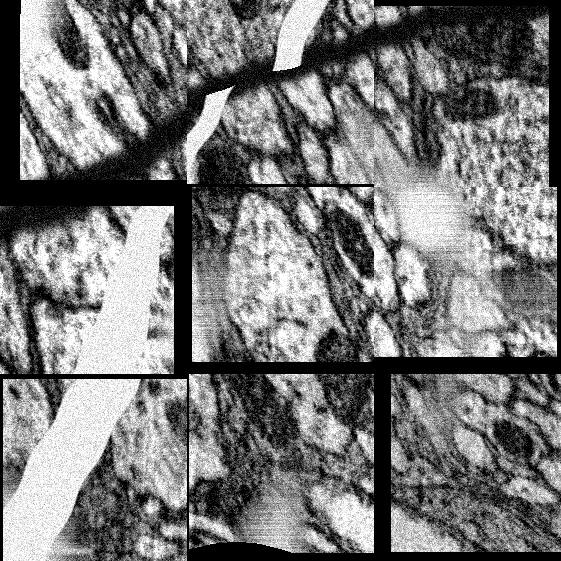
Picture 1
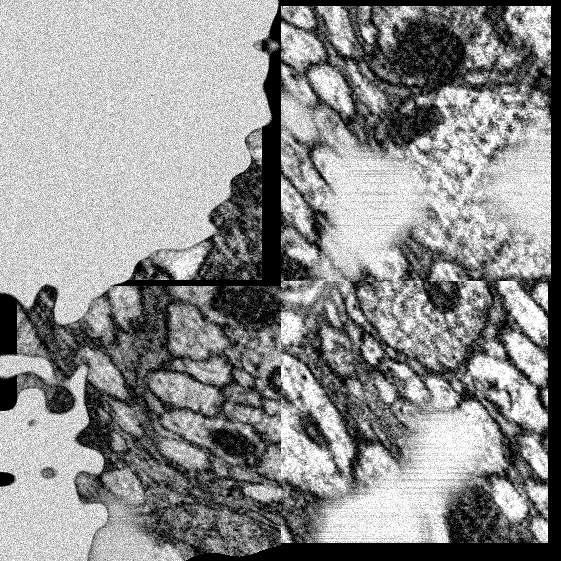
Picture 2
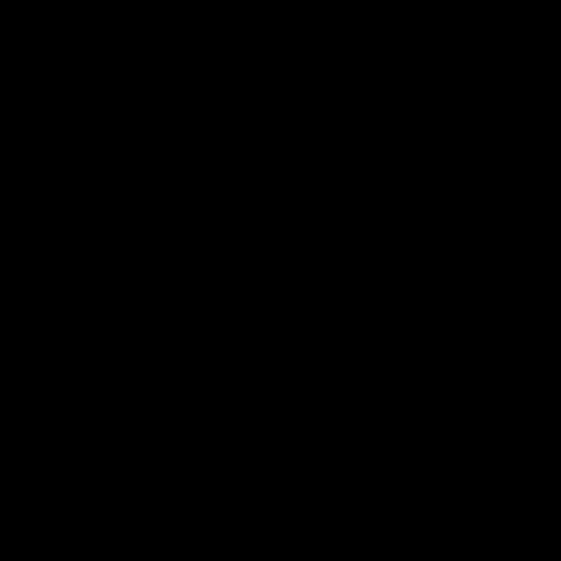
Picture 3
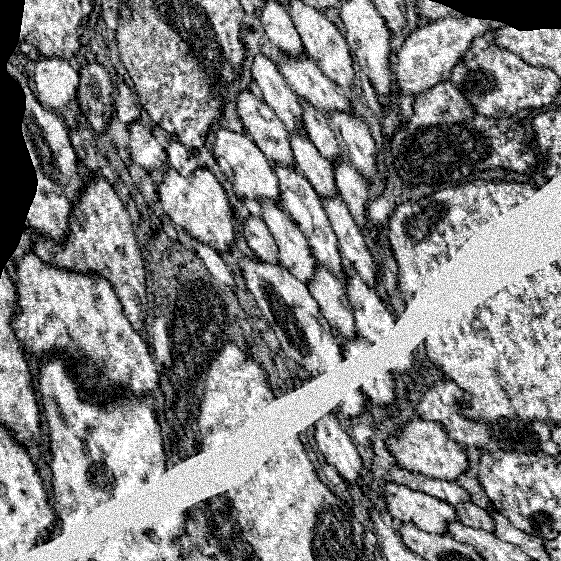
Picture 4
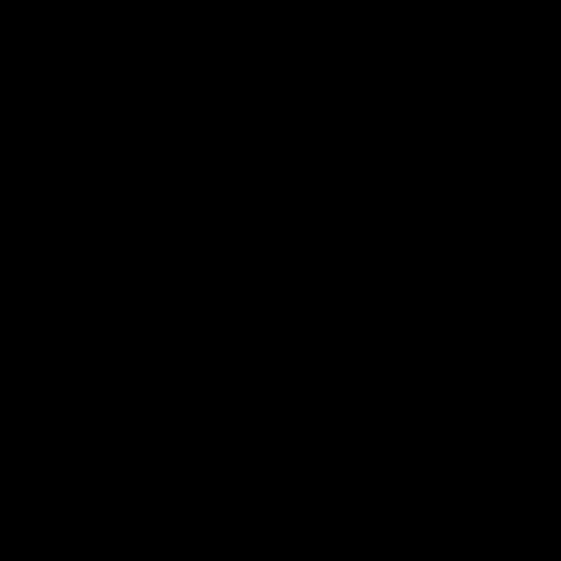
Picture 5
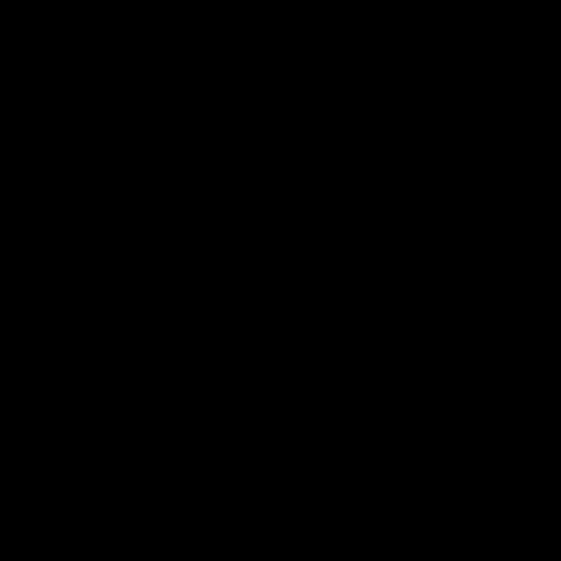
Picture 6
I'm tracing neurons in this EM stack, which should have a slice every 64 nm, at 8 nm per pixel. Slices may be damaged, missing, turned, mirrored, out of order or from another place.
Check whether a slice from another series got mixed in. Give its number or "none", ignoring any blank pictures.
none

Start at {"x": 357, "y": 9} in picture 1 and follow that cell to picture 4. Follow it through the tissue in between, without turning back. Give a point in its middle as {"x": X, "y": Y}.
{"x": 281, "y": 30}

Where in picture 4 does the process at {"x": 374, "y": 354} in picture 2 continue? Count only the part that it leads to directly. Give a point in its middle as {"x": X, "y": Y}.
{"x": 126, "y": 110}

